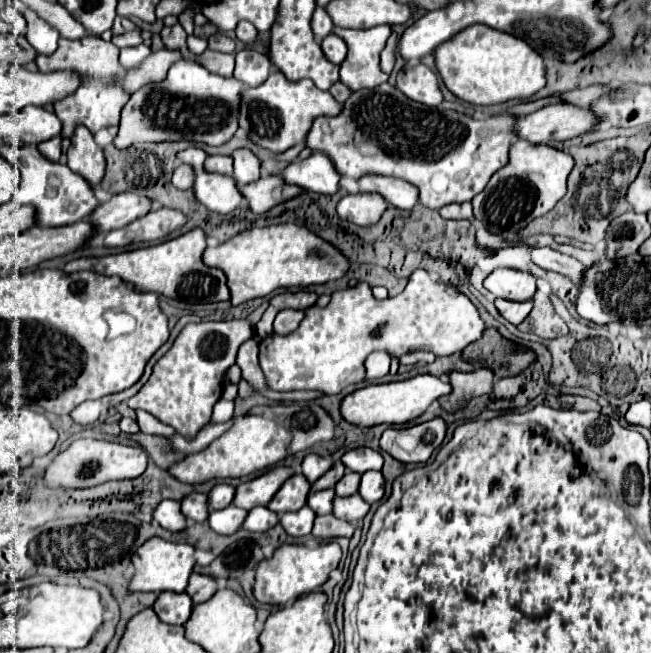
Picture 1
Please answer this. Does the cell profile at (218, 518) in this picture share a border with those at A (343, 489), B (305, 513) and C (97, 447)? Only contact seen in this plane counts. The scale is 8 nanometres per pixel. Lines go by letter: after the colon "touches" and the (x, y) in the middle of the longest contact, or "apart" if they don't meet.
A: apart
B: apart
C: apart

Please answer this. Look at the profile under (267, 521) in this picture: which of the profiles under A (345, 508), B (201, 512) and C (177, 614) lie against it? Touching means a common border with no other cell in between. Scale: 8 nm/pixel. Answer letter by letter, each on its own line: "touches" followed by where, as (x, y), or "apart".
A: apart
B: apart
C: apart

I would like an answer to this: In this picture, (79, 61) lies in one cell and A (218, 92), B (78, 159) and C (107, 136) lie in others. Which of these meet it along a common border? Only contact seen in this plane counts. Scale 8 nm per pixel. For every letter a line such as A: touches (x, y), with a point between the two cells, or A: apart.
A: touches (122, 107)
B: touches (82, 126)
C: touches (105, 127)

